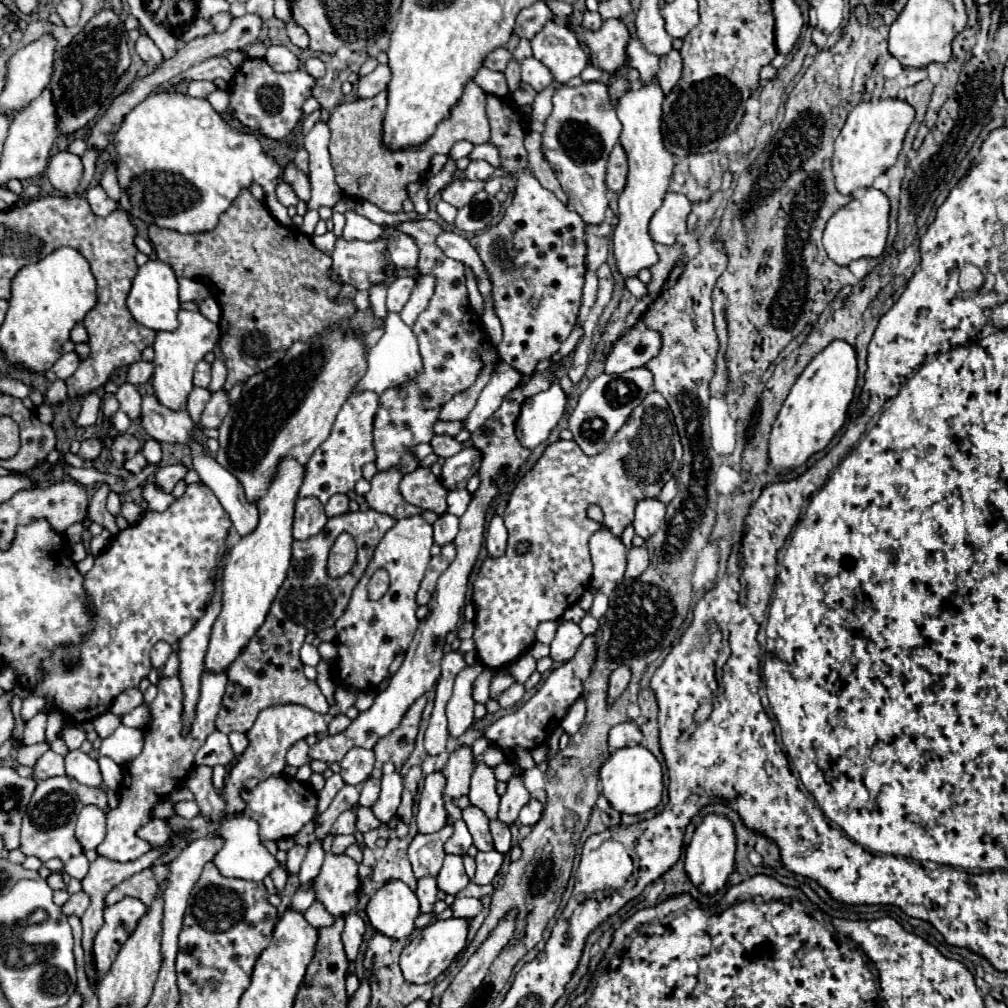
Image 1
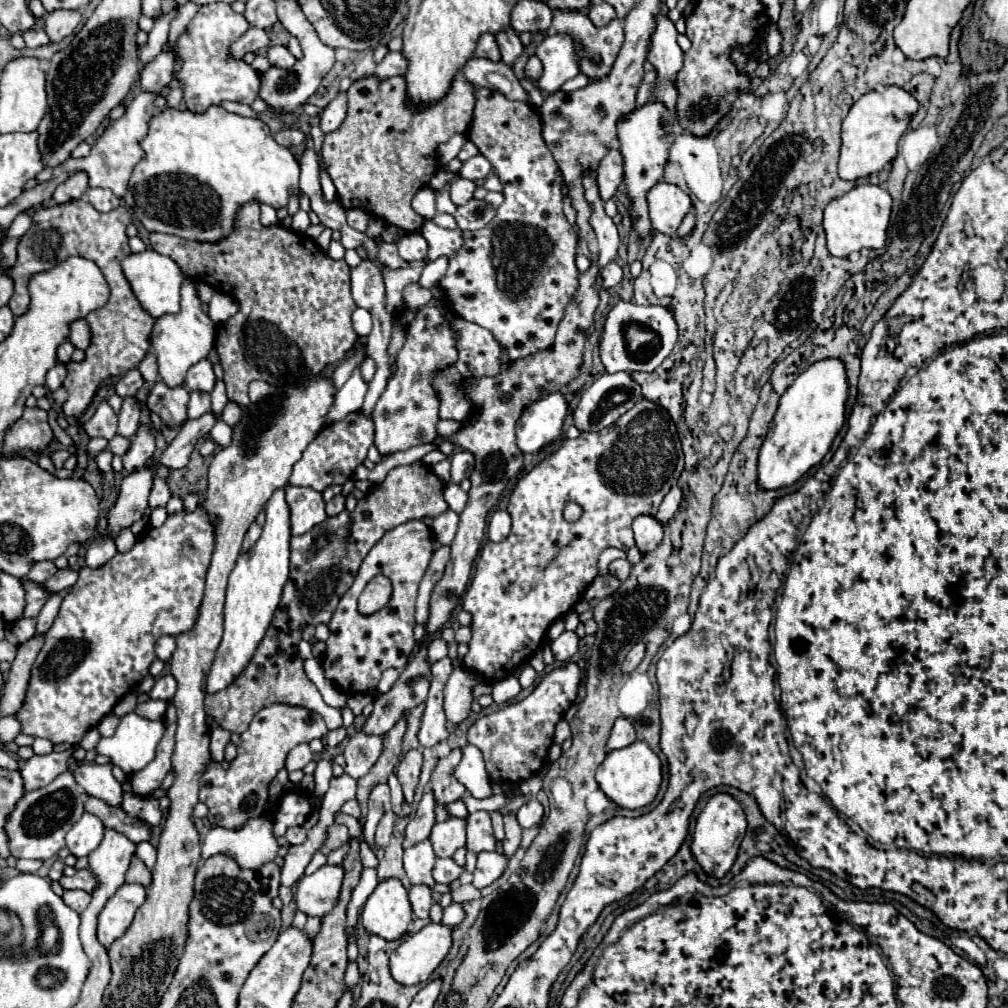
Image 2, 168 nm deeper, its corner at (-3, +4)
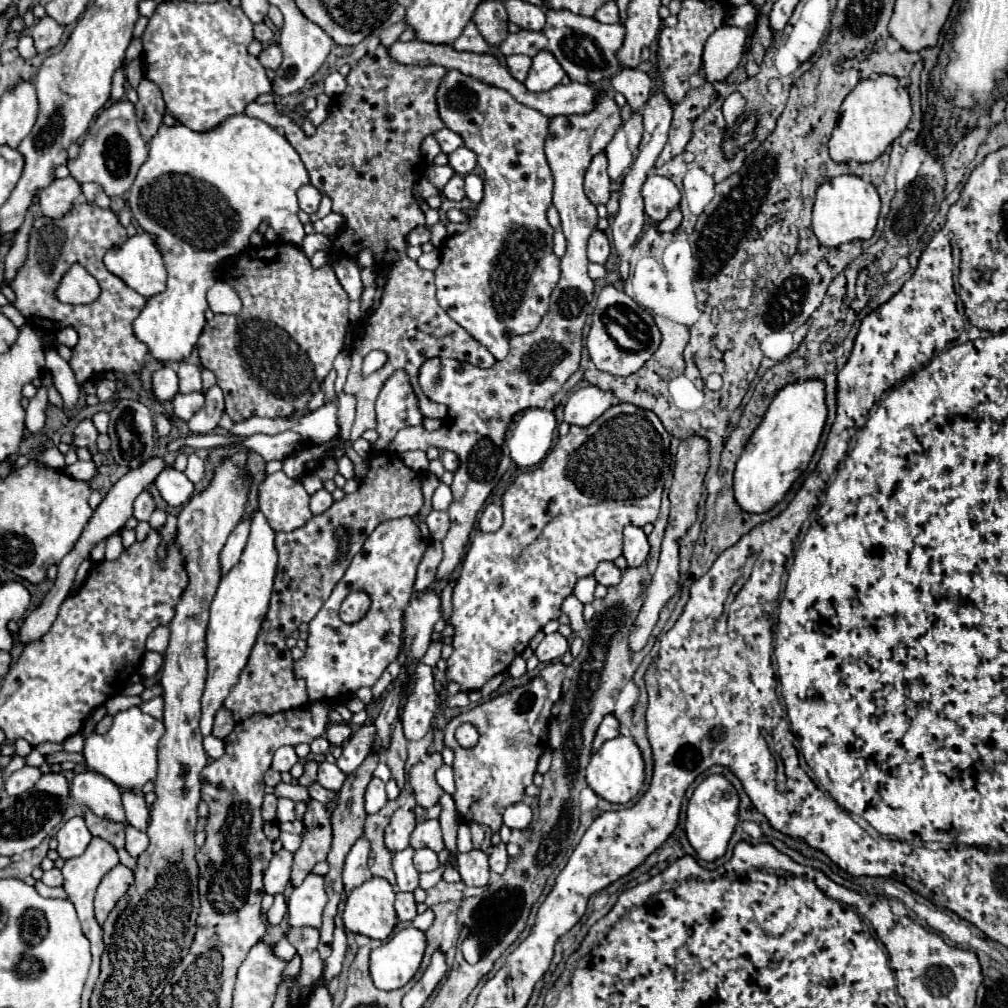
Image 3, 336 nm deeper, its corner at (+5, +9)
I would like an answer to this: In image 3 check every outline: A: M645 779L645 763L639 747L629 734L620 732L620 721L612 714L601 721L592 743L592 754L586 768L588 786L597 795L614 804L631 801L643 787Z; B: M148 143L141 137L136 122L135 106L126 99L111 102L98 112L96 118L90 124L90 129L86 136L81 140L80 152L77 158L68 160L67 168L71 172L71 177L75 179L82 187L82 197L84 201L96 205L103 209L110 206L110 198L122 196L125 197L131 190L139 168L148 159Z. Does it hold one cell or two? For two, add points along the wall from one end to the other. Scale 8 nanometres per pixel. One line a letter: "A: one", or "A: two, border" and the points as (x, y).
A: two, border (620, 733), (613, 738), (609, 738), (597, 750), (592, 752)
B: two, border (81, 184), (90, 181), (96, 182), (110, 197)

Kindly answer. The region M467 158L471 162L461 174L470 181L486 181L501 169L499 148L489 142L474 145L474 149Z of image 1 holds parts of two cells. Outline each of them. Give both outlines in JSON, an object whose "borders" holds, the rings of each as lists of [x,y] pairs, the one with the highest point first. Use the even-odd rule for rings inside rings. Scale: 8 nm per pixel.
{"borders":[[[[489,142],[474,145],[474,149],[472,149],[472,152],[470,152],[467,158],[470,159],[470,161],[486,160],[496,171],[500,171],[501,169],[499,148],[496,148],[495,145]]],[[[474,160],[469,162],[465,171],[461,172],[462,176],[470,181],[486,181],[496,174],[496,170],[486,160]]]]}

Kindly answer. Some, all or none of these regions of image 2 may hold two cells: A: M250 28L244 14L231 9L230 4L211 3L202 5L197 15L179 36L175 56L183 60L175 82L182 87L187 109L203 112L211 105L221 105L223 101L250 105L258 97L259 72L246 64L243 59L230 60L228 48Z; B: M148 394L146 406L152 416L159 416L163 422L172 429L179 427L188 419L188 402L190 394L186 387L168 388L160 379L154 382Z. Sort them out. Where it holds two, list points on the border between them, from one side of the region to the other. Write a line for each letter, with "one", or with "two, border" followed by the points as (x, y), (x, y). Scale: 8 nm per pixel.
A: one
B: one

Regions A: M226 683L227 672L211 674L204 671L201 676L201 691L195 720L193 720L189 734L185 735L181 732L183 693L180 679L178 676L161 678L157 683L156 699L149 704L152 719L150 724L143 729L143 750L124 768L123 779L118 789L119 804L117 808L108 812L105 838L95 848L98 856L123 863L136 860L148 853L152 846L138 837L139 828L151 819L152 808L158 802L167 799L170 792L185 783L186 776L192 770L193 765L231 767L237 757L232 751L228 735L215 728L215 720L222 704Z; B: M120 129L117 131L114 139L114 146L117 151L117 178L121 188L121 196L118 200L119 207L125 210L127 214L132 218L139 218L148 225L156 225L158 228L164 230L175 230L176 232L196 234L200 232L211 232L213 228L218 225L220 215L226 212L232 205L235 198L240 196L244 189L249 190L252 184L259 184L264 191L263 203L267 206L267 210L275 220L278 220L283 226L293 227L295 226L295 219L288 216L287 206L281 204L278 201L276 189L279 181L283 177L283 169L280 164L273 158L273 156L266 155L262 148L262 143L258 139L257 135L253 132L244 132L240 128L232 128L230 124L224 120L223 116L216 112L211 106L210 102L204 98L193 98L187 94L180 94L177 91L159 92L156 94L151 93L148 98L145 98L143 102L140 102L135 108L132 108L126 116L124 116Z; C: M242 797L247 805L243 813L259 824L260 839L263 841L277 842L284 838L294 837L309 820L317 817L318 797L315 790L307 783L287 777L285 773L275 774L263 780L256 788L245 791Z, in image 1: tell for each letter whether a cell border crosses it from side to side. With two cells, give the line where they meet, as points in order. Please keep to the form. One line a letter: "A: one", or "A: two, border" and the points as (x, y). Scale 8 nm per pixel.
A: two, border (216, 729), (195, 752), (193, 764)
B: one
C: one

